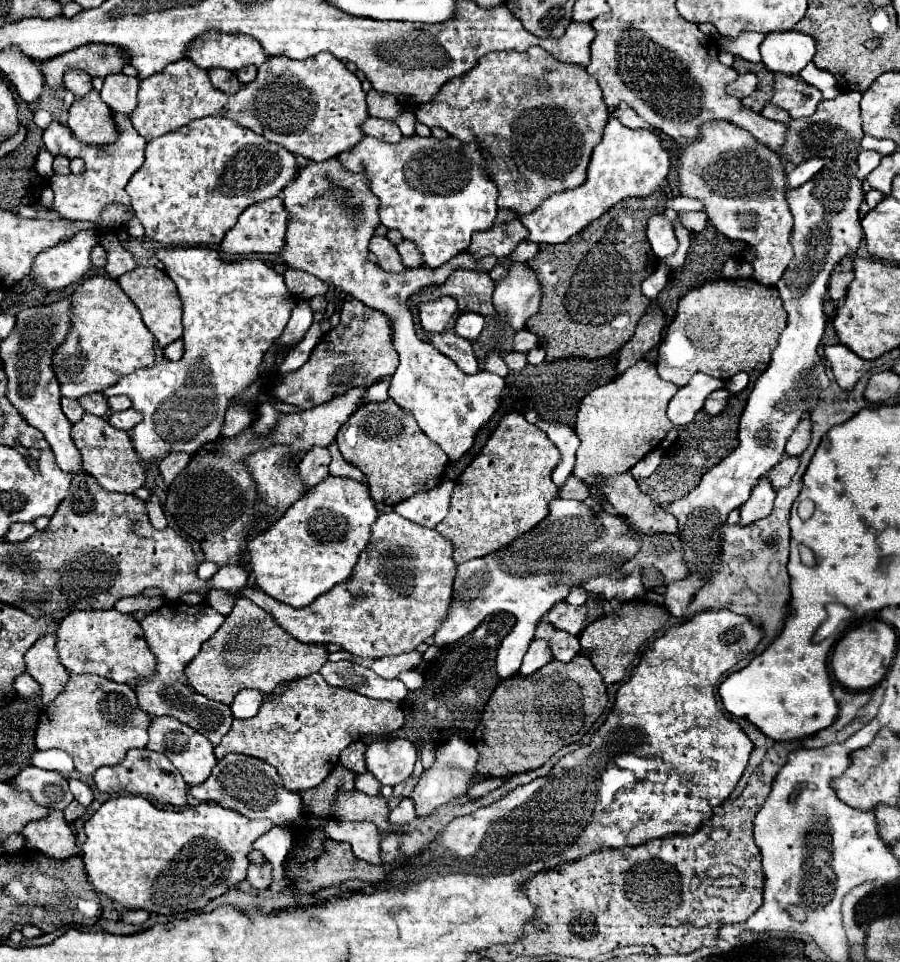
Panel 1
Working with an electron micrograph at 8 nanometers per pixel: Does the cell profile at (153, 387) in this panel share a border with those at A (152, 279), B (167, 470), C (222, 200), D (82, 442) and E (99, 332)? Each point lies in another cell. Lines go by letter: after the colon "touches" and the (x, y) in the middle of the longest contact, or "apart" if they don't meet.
A: touches (179, 299)
B: touches (175, 451)
C: touches (184, 246)
D: touches (134, 449)
E: touches (127, 374)

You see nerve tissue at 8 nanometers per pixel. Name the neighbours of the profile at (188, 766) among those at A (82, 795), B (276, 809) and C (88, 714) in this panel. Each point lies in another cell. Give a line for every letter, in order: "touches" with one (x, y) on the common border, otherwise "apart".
A: apart
B: touches (204, 781)
C: touches (148, 733)

